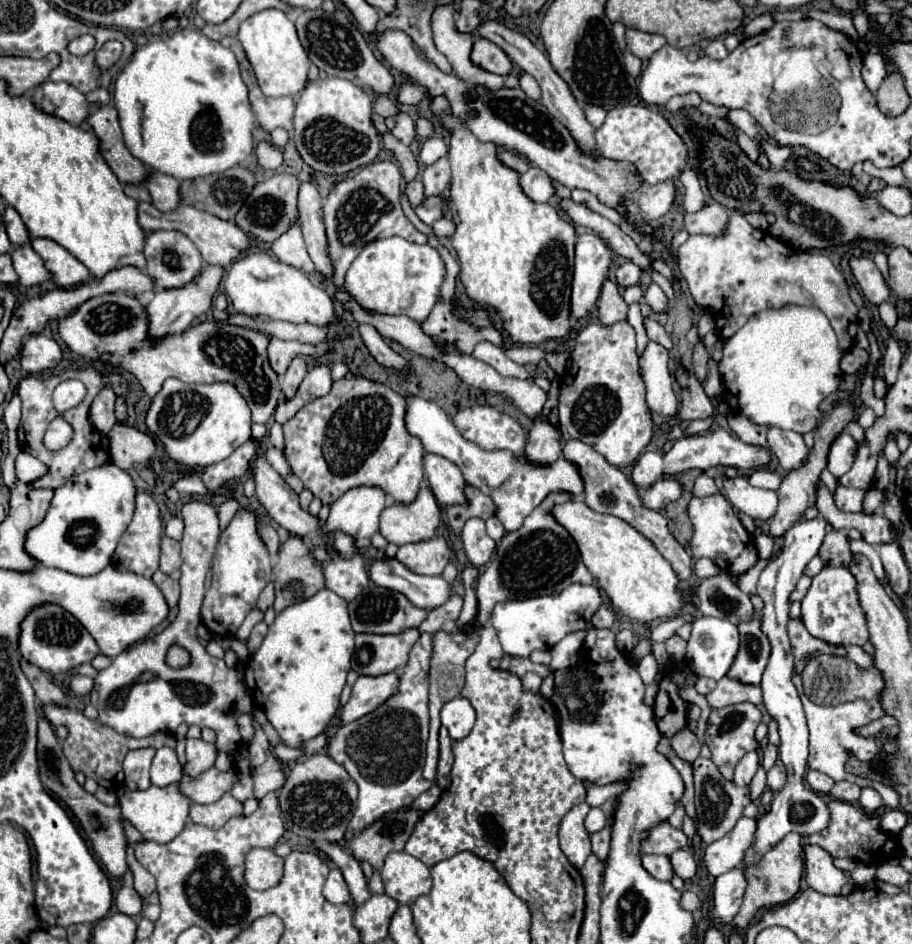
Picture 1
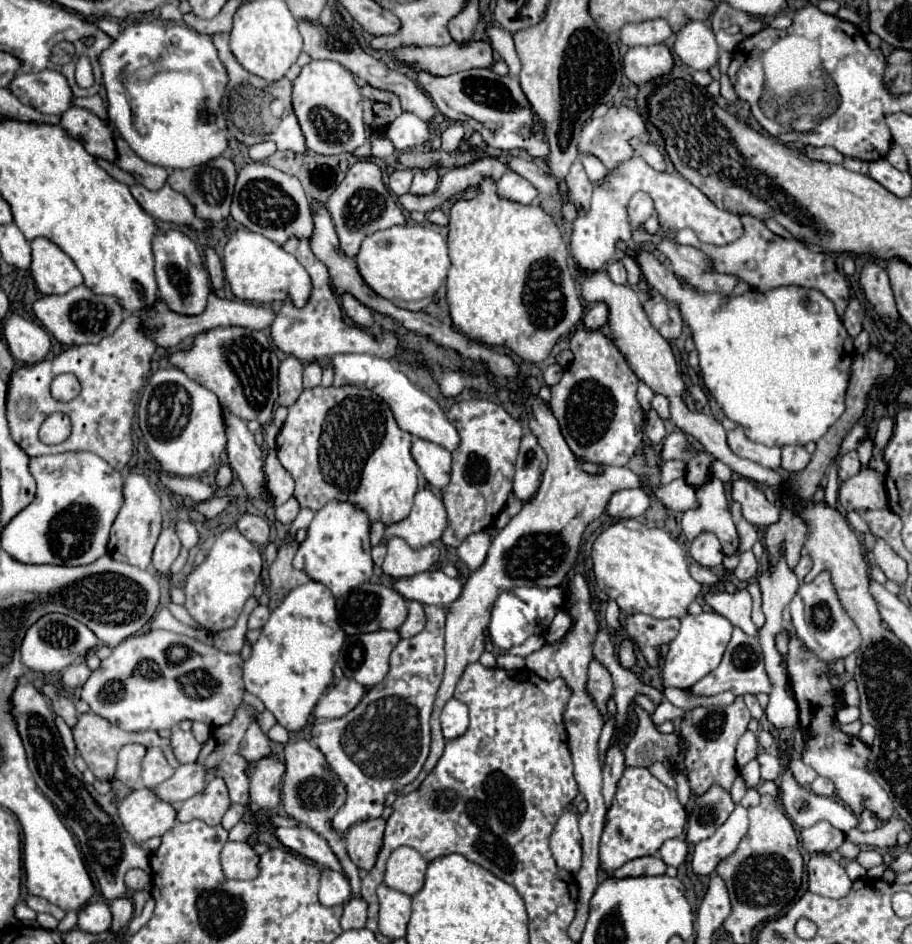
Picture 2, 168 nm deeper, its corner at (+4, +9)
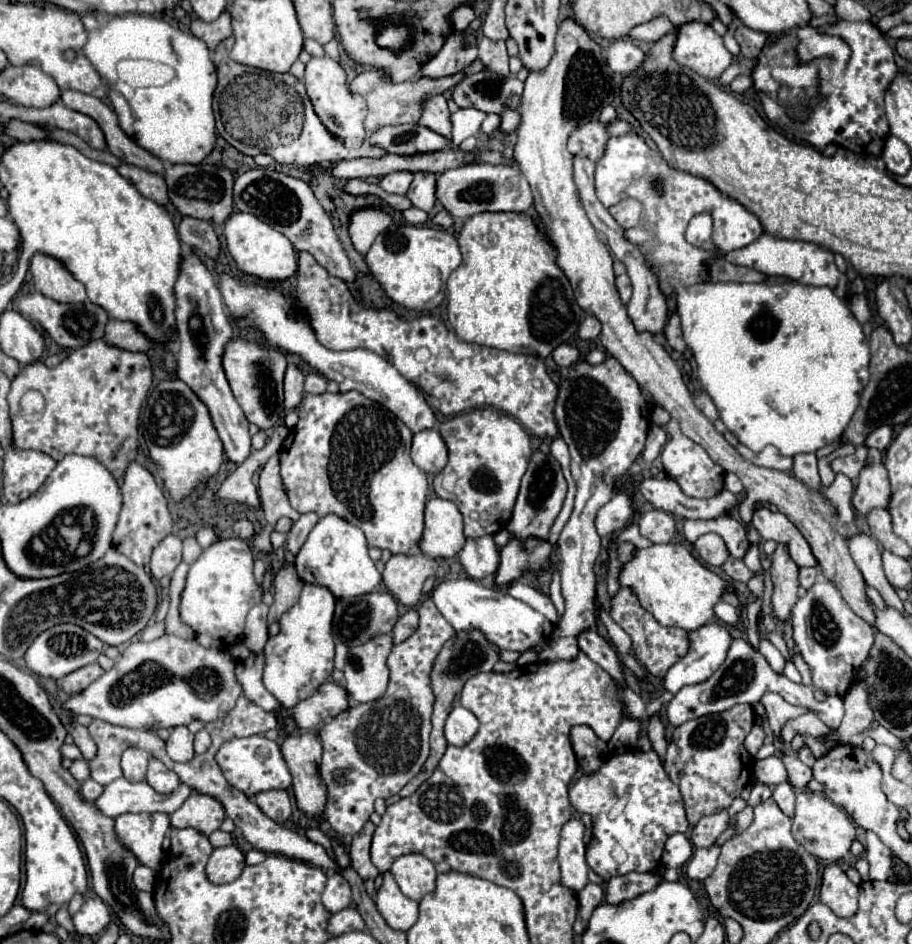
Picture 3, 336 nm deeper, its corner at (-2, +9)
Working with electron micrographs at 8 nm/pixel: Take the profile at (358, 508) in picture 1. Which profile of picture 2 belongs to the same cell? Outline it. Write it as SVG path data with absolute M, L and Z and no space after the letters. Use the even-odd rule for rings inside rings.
M352 503L324 505L320 511L316 511L312 523L308 525L308 535L298 547L294 567L304 571L310 579L324 583L334 597L340 597L360 583L370 581L374 565L370 557L368 515L358 511Z

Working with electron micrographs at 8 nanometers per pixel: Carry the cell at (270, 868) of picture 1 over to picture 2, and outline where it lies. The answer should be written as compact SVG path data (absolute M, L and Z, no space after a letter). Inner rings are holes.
M226 843L220 863L226 879L254 879L258 875L258 855L248 843Z

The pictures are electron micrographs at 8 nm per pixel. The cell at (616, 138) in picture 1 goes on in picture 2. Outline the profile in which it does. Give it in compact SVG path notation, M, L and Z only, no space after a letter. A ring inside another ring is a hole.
M614 105L608 109L608 113L604 117L598 117L598 119L592 119L590 123L586 123L586 127L582 129L580 141L578 141L578 151L586 153L586 155L594 155L608 169L614 169L618 163L622 163L634 155L628 139L644 137L644 131L646 131L646 123L634 109L624 107L624 105Z

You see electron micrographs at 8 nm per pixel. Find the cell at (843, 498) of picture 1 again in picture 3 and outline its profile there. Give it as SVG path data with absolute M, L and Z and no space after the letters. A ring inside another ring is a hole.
M878 449L868 451L870 465L860 471L858 485L852 497L852 505L858 513L866 515L876 507L888 507L890 503L890 483L886 467L882 465L882 455Z

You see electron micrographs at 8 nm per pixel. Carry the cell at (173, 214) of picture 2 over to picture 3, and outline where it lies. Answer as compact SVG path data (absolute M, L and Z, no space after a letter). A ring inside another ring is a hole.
M122 163L118 167L118 173L130 181L144 197L148 197L150 201L158 203L158 205L168 205L170 199L168 199L168 187L166 187L166 181L162 175L150 175L148 171L142 171L140 167L130 167L126 163Z

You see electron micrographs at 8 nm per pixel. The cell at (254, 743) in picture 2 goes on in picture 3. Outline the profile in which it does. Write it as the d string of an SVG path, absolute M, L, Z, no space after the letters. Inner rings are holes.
M252 735L246 739L226 741L220 747L216 759L228 783L232 787L238 787L248 797L252 797L258 791L266 791L266 789L288 789L292 783L292 777L288 773L288 767L286 767L286 761L282 757L278 743L266 739L264 735Z

